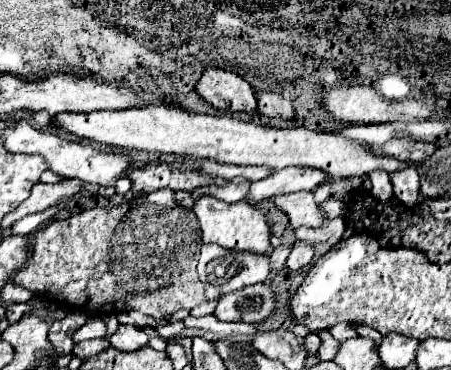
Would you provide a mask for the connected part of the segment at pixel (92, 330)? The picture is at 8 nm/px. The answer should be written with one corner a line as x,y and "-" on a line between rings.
89,318
87,324
83,326
83,330
77,330
75,332
75,342
81,342
81,340
89,340
89,338
101,338
101,336
107,336
107,326
101,318

